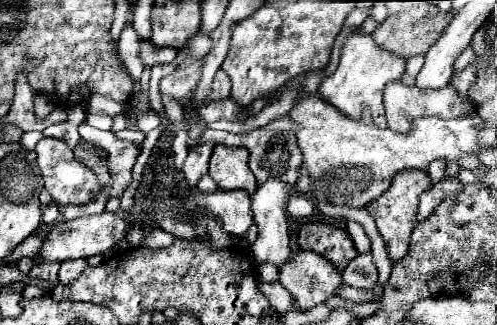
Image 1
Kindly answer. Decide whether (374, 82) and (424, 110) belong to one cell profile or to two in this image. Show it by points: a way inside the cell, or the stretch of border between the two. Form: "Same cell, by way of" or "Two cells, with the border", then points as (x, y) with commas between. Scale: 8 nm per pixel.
Two cells, with the border (388, 128), (388, 123), (386, 120), (386, 109), (384, 106), (384, 92), (388, 84), (397, 81), (402, 82)

